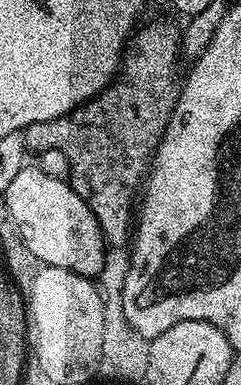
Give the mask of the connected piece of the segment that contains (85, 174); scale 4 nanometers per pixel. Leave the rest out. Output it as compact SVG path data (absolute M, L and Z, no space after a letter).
M169 21L143 25L126 44L119 72L103 92L61 117L31 123L23 131L30 154L51 148L63 151L69 161L67 180L88 203L101 228L101 236L110 246L130 240L135 225L133 196L136 193L138 196L146 180L147 166L165 134L183 81L182 74L177 74L177 60L183 57L182 30Z

